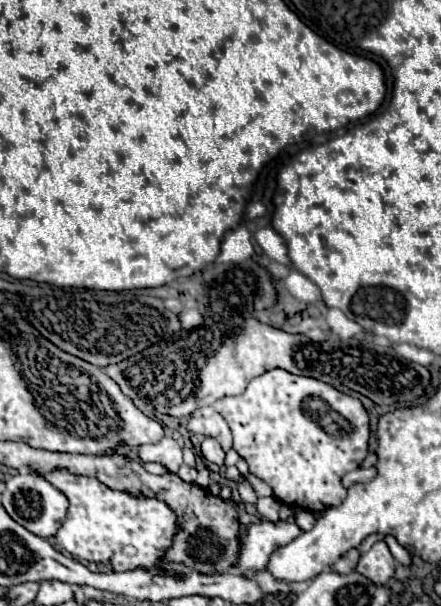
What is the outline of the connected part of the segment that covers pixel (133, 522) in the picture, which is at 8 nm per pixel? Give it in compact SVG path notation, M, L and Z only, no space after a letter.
M53 471L45 475L45 479L69 499L67 519L55 535L59 547L69 551L75 559L111 565L113 571L163 569L167 563L165 553L177 533L177 515L167 503L109 489L95 477L67 475L67 471Z

